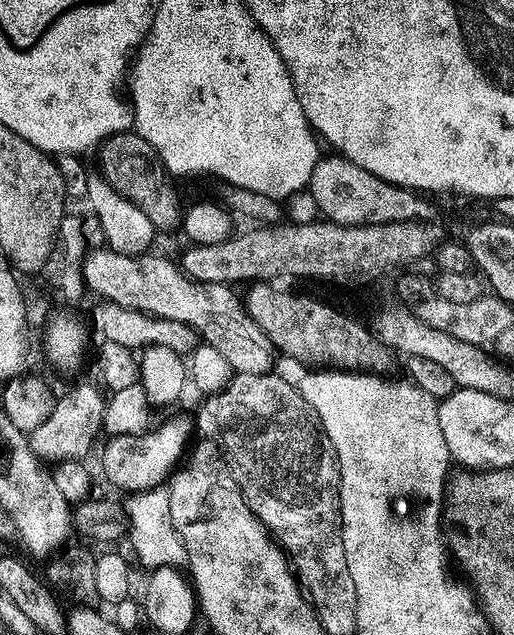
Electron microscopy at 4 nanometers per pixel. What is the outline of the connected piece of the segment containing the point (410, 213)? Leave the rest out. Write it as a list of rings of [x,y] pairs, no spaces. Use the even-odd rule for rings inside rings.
[[[340,154],[318,159],[308,190],[315,196],[318,213],[335,224],[386,224],[396,220],[419,220],[426,215],[424,195],[388,184],[383,178],[355,166]]]

